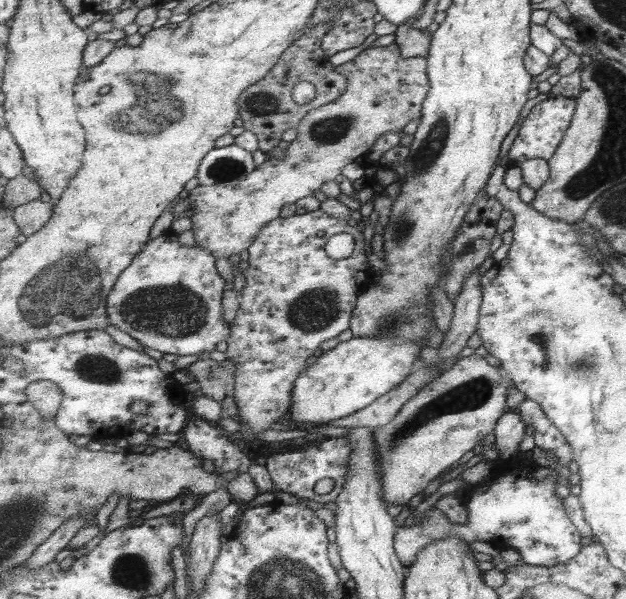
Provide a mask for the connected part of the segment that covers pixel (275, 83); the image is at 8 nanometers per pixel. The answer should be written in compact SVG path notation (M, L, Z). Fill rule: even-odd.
M320 23L300 35L292 47L282 54L280 61L266 74L266 77L245 89L244 93L240 95L238 105L240 106L240 118L244 120L243 127L258 135L260 150L267 157L270 149L278 147L284 141L282 139L284 131L295 129L309 111L336 101L344 93L347 77L331 67L327 60L328 55L324 54L321 47L330 26L333 25ZM300 81L308 81L316 89L315 98L304 105L296 103L292 97L294 85Z

